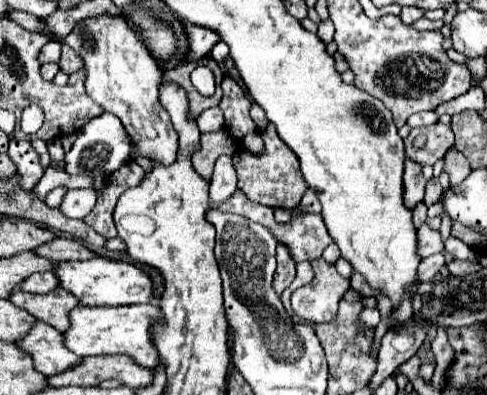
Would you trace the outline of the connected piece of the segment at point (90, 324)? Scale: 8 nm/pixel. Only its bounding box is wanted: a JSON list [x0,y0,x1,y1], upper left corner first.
[64,305,162,369]

